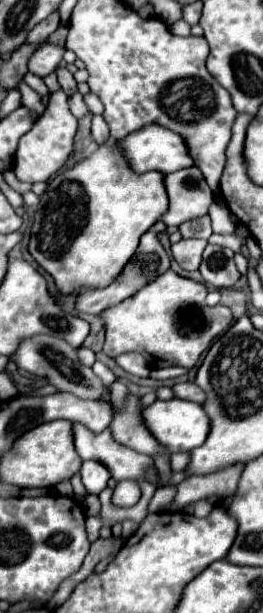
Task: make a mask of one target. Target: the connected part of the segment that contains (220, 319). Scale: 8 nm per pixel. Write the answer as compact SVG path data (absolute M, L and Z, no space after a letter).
M167 270L157 280L149 282L149 286L141 288L135 296L101 314L105 322L103 352L111 358L123 352L139 352L141 356L145 356L149 368L193 368L199 356L207 352L211 344L223 332L227 332L233 322L231 308L223 304L211 308L205 304L205 296L207 288L203 284Z

